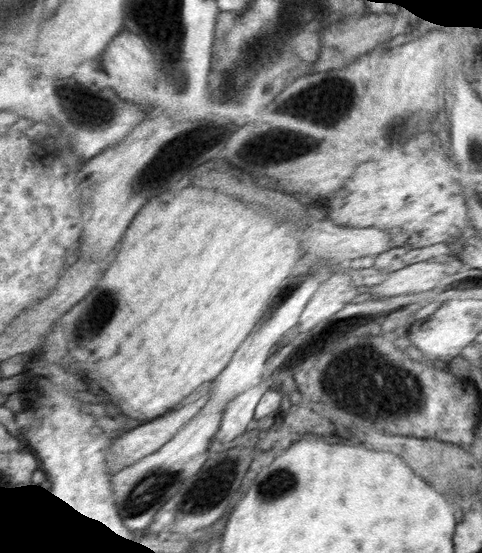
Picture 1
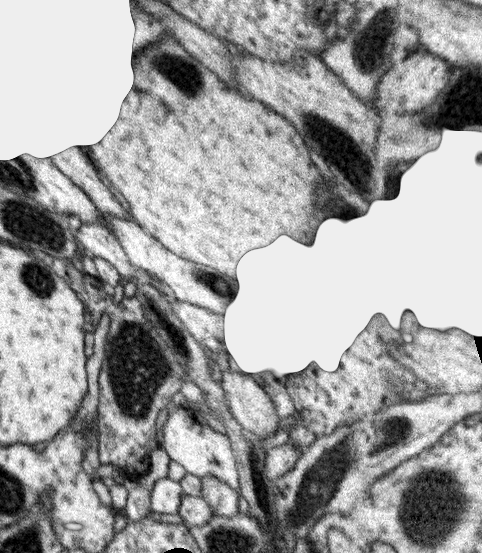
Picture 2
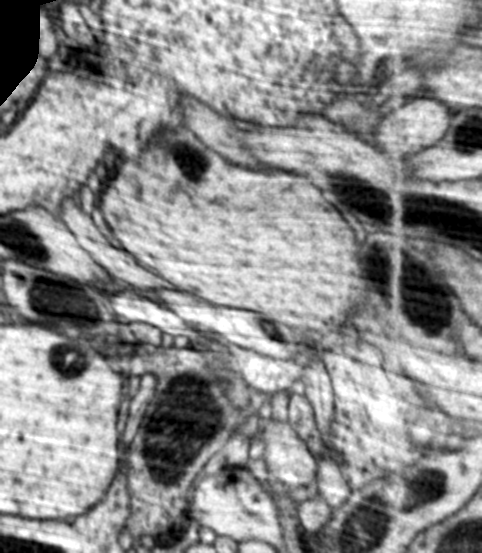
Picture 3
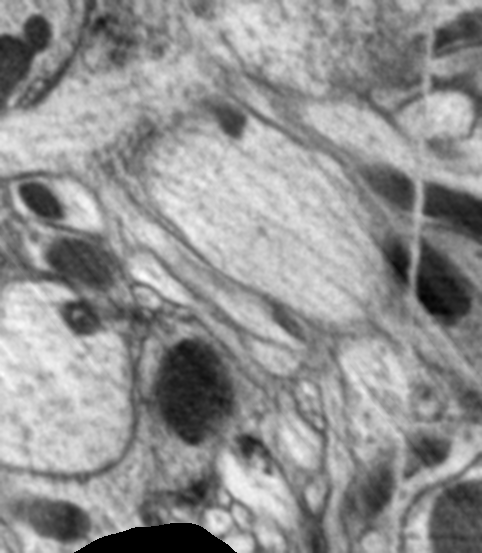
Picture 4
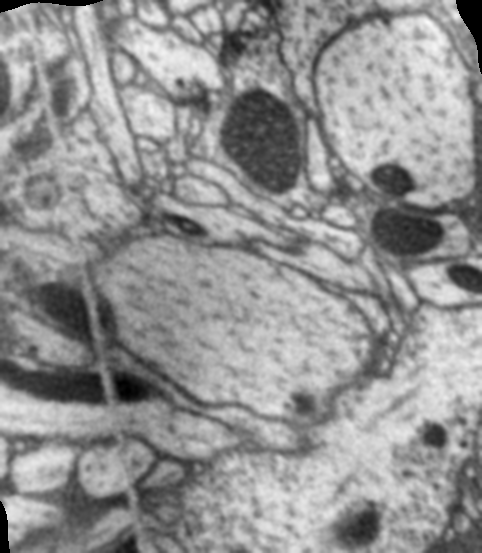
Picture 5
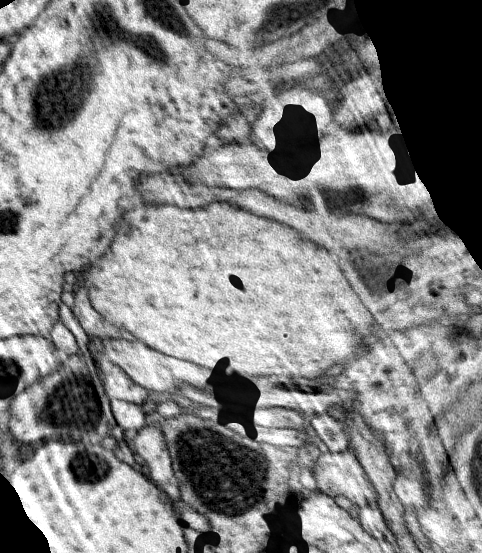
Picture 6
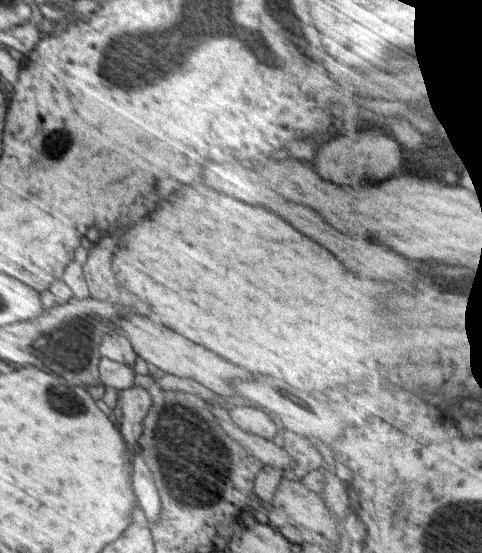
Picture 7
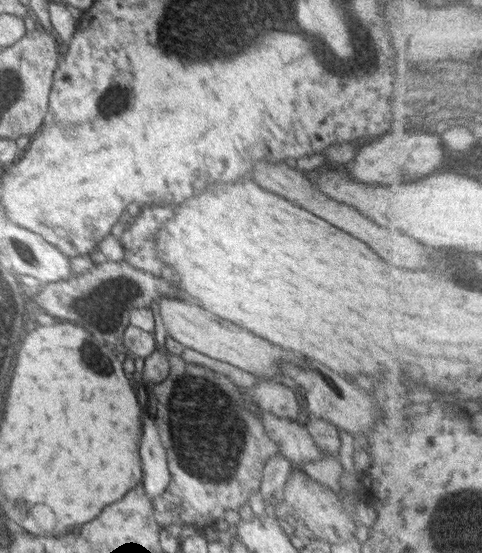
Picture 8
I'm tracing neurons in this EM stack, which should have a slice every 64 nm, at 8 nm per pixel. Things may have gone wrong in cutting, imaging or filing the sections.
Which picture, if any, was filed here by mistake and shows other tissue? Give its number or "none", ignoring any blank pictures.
none

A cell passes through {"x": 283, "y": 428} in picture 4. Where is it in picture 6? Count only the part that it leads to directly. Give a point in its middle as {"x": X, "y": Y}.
{"x": 337, "y": 473}

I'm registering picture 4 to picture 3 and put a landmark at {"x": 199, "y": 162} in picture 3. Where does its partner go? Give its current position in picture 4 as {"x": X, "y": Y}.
{"x": 233, "y": 115}

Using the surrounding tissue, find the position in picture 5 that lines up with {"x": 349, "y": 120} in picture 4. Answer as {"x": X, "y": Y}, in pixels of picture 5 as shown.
{"x": 196, "y": 442}

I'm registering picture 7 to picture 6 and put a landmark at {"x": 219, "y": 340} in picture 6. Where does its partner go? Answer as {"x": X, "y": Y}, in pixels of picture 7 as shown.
{"x": 231, "y": 327}

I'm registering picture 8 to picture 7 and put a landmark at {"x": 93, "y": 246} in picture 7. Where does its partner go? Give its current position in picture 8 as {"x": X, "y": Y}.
{"x": 129, "y": 214}

